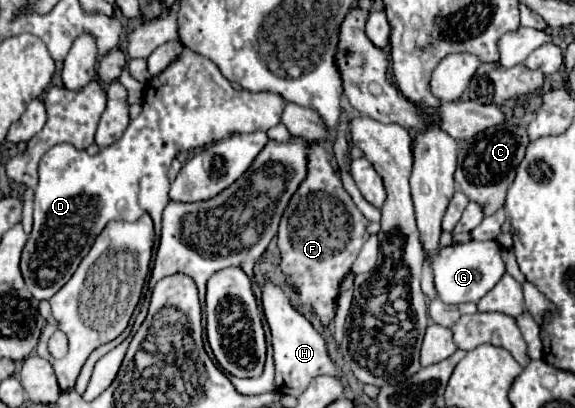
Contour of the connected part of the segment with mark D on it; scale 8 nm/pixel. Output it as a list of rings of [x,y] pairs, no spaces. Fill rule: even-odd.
[[[185,48],[181,56],[159,76],[151,78],[145,88],[145,100],[143,100],[143,112],[131,120],[125,134],[111,146],[103,148],[99,154],[89,156],[85,150],[77,150],[71,144],[59,144],[53,146],[39,162],[39,186],[35,188],[35,200],[33,200],[33,232],[23,248],[21,256],[21,272],[25,278],[27,290],[37,300],[49,300],[53,294],[57,294],[63,284],[73,276],[79,262],[87,256],[91,250],[91,244],[99,236],[99,232],[105,228],[109,220],[127,216],[129,220],[139,220],[139,216],[149,214],[155,222],[155,228],[159,230],[161,212],[169,204],[169,180],[167,170],[171,160],[181,150],[193,150],[199,146],[213,144],[217,140],[225,140],[233,134],[249,134],[249,132],[267,132],[269,128],[277,126],[281,122],[285,100],[277,94],[269,92],[247,92],[241,88],[235,88],[221,72],[219,68],[199,56],[197,52]]]

